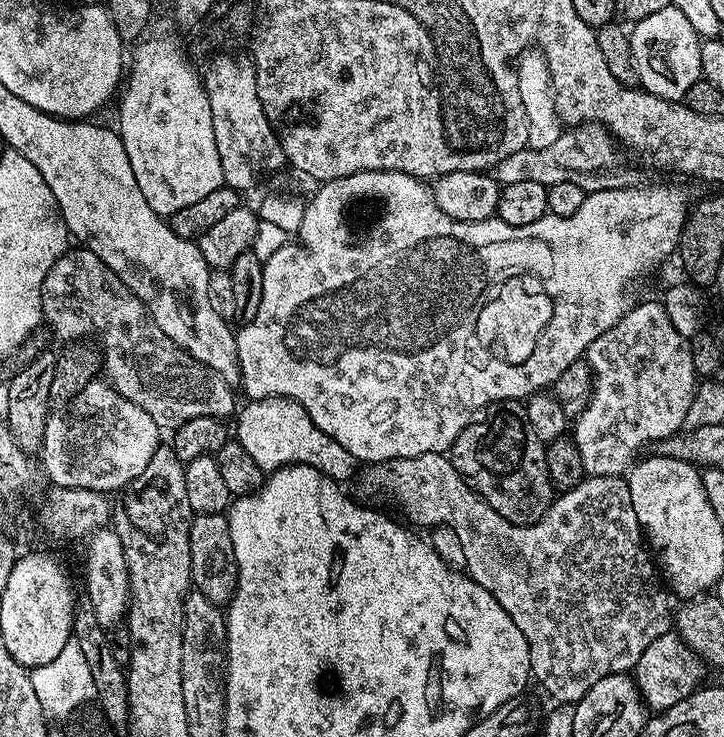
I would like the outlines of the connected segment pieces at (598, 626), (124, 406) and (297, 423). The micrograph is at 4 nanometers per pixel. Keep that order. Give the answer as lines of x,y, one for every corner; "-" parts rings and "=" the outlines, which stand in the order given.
443,452
369,464
363,471
355,477
354,485
365,496
365,501
380,505
389,500
400,507
405,521
413,520
408,521
413,525
421,524
425,530
443,526
458,534
458,542
462,542
466,554
464,568
467,575
481,590
492,595
502,610
510,614
514,626
522,630
522,638
526,638
530,650
531,679
535,683
537,680
561,705
575,705
586,690
602,678
635,669
638,658
642,658
642,650
669,632
670,612
668,616
665,589
646,547
638,514
634,514
627,479
588,476
570,491
557,495
541,520
512,524
472,491
471,484
458,474
451,459
=
94,378
68,401
66,410
49,415
44,446
38,456
44,459
44,472
57,488
119,493
146,470
150,458
161,447
160,432
161,425
146,410
124,398
103,379
=
275,396
266,400
254,400
245,405
244,413
242,408
235,417
234,440
265,474
271,474
277,468
289,464
303,464
305,469
317,468
337,482
353,479
358,468
357,461
346,450
342,450
342,446
338,446
334,438
322,434
322,430
318,430
318,426
310,422
306,410
298,406
298,402

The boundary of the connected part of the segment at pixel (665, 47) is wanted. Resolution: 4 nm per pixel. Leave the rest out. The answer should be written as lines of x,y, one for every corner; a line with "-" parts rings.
669,6
666,10
658,10
658,14
650,14
650,18
635,21
631,27
632,57
636,63
639,87
663,100
683,101
687,97
690,86
694,86
694,82
702,78
702,50
700,49
702,38
696,33
694,26
686,22
686,14
682,14
682,10

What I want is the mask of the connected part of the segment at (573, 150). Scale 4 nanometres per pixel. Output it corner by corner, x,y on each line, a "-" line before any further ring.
578,124
569,127
567,130
561,131
558,142
553,142
551,146
546,146
546,150
534,150
533,148
527,147
522,150
518,150
514,154
510,154
510,158
502,158
502,162
498,162
494,169
494,175
496,181
499,182
501,186
505,184
513,184
514,182
542,182
543,184
557,184
558,182
574,182
574,186
582,186
582,190
585,194
589,192
597,192
598,190
614,190
615,188
625,187
626,180
624,180
624,175
627,174
628,168
624,165
625,153
622,151
621,145
618,143
615,136
608,131
607,128
603,128
600,124

